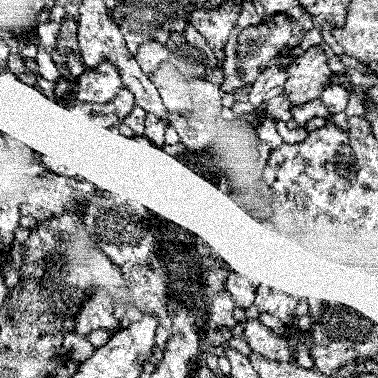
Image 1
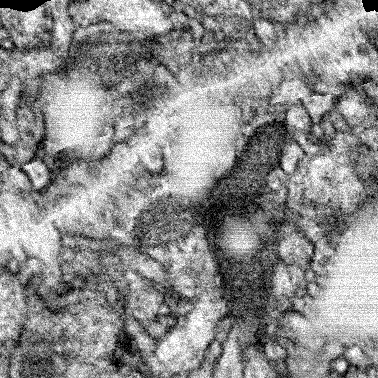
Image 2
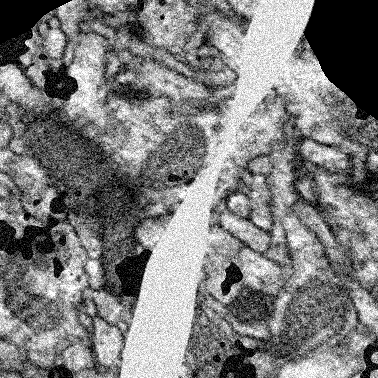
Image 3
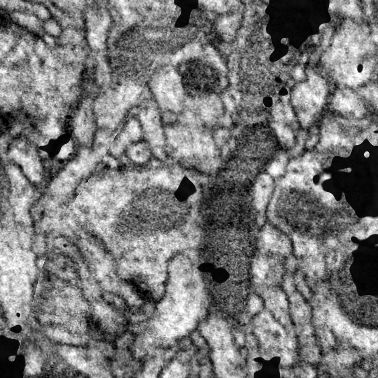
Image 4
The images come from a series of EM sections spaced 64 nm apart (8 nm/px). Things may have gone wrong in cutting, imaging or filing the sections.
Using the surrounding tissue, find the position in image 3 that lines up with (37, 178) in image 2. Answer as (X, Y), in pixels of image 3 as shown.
(312, 147)

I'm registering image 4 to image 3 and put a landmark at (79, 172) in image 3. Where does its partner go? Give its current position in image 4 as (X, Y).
(226, 250)

